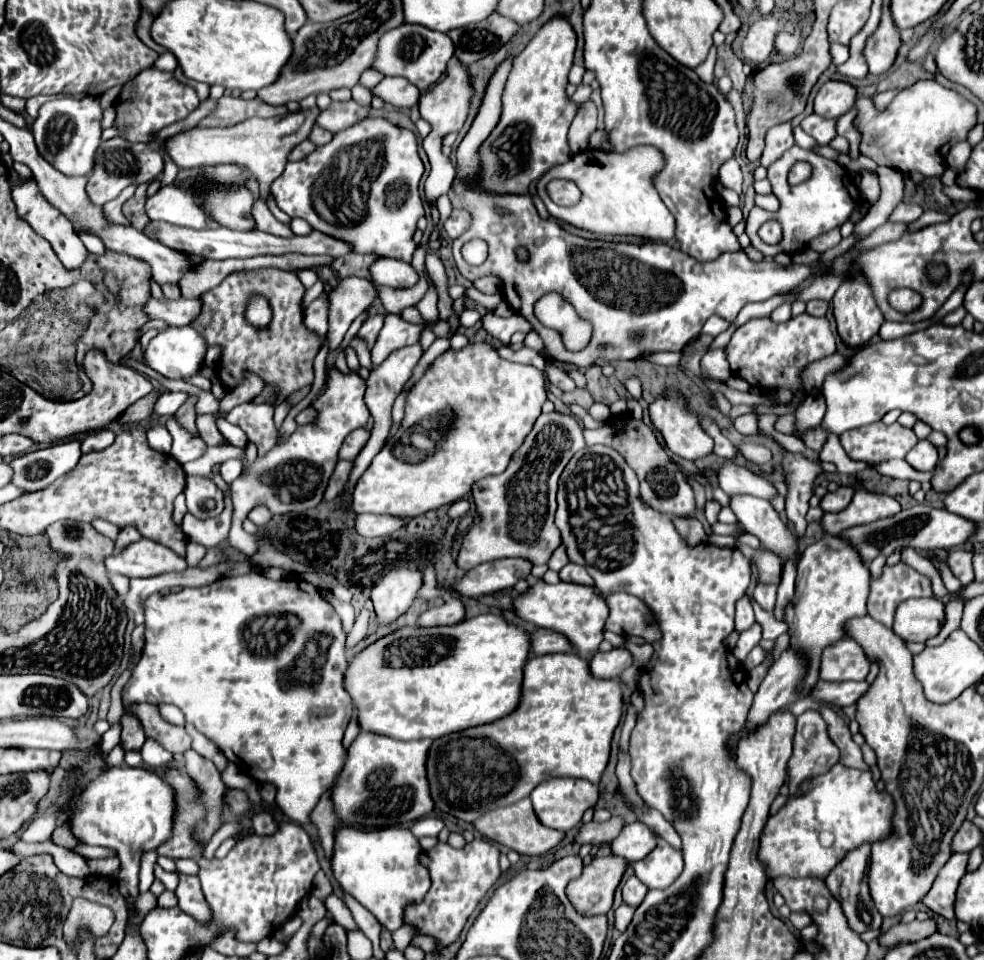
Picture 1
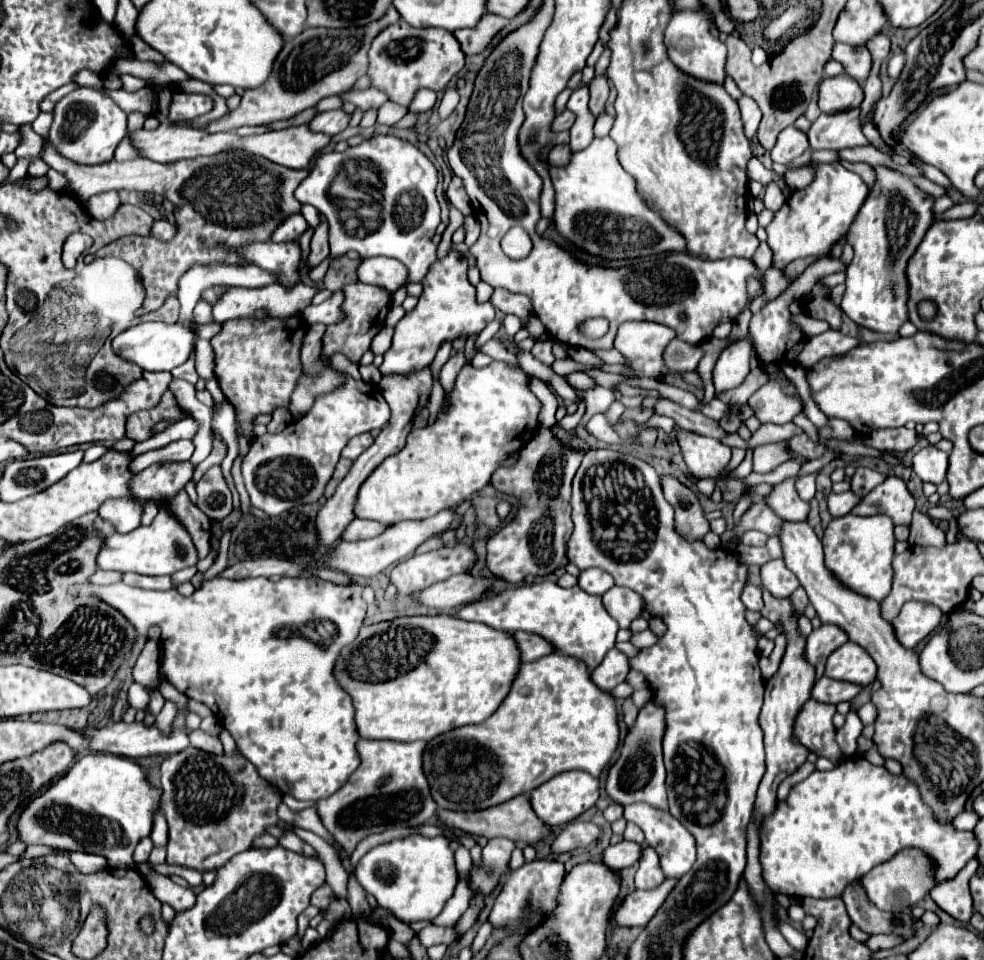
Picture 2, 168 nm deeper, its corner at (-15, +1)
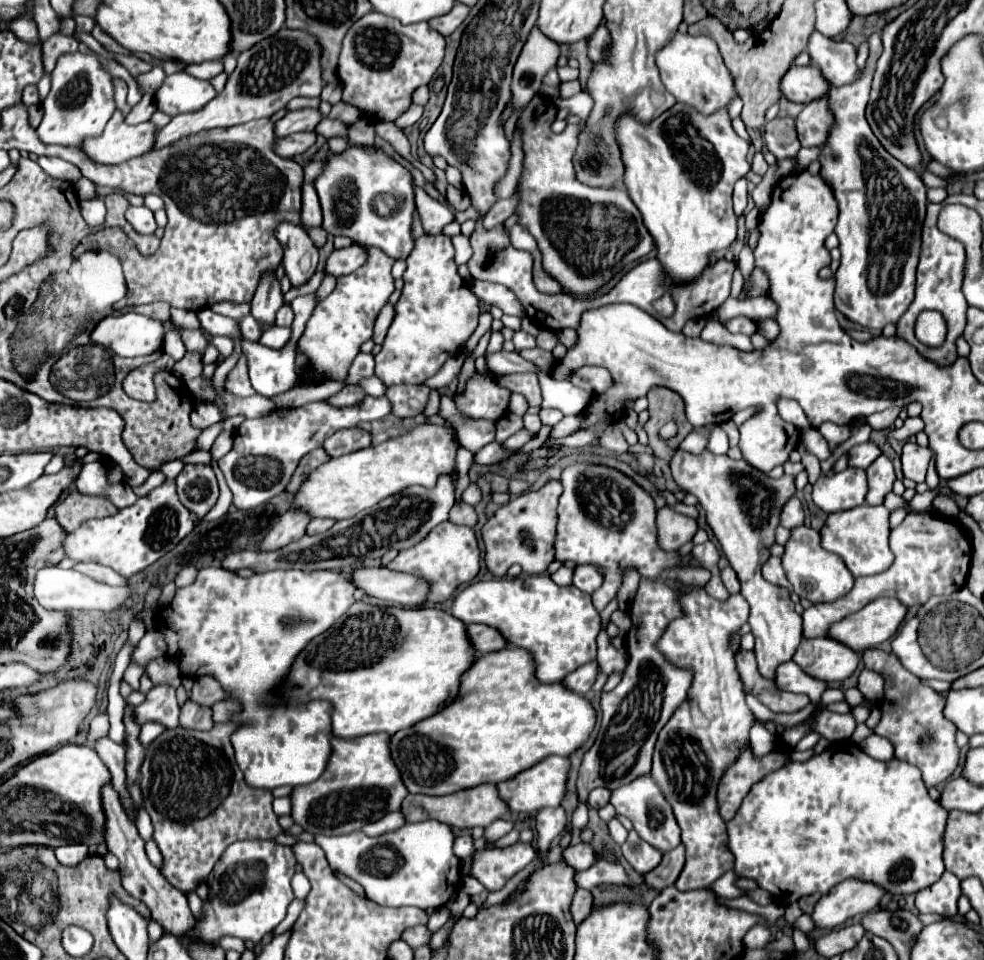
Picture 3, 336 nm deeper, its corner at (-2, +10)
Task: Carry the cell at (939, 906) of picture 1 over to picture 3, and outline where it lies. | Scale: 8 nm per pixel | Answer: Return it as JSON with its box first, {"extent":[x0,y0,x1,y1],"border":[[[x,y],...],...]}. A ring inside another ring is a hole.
{"extent":[916,871,960,917],"border":[[[944,871],[944,875],[930,887],[916,893],[916,907],[920,913],[936,913],[944,917],[954,917],[958,913],[960,879]]]}

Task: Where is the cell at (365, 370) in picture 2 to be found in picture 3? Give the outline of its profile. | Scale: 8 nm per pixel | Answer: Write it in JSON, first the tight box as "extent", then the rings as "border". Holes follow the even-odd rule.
{"extent":[346,353,374,385],"border":[[[358,353],[352,367],[350,367],[350,373],[346,377],[346,385],[356,385],[362,377],[370,377],[374,373],[374,359],[370,353]]]}

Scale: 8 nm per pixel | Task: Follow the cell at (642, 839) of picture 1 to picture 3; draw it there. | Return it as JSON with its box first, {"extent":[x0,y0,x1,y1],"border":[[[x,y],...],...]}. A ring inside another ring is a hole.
{"extent":[564,843,598,871],"border":[[[578,843],[578,845],[564,849],[564,859],[566,859],[566,863],[572,863],[574,869],[584,871],[596,863],[598,853],[594,851],[594,847],[590,843]]]}

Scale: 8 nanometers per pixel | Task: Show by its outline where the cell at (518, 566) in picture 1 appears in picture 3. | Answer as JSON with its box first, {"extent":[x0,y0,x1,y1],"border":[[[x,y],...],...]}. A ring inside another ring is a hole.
{"extent":[354,567,430,607],"border":[[[366,567],[354,573],[354,583],[366,595],[384,599],[394,605],[420,607],[426,603],[430,583],[418,575],[390,571],[386,567]]]}

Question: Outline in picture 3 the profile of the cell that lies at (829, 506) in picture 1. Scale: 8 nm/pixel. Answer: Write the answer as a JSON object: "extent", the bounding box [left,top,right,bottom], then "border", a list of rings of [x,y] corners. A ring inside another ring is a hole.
{"extent":[848,443,880,469],"border":[[[862,443],[850,449],[848,453],[848,467],[856,469],[868,469],[876,459],[880,457],[880,449],[872,443]]]}

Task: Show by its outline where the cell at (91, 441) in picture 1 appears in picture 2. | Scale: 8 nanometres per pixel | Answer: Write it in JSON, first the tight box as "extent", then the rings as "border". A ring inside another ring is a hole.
{"extent":[83,444,107,462],"border":[[[93,444],[93,446],[89,446],[89,448],[85,450],[83,462],[95,462],[95,460],[99,460],[105,452],[107,452],[105,446],[101,446],[101,444]]]}

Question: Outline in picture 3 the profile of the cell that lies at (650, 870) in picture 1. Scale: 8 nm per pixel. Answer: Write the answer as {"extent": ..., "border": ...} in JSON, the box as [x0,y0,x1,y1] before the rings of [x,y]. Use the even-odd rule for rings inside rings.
{"extent":[610,775,680,853],"border":[[[650,775],[636,779],[634,783],[628,783],[626,787],[614,789],[610,803],[616,807],[616,813],[628,817],[634,825],[634,831],[660,853],[672,851],[674,847],[680,845],[680,827],[674,819],[674,813],[670,811],[670,805],[666,803],[666,799],[662,799],[662,793],[658,791],[656,783],[652,783]]]}

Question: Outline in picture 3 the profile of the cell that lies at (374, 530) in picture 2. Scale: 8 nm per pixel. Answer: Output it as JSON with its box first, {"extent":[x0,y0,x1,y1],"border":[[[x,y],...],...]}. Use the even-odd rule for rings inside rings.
{"extent":[308,519,336,535],"border":[[[314,519],[308,527],[308,535],[314,535],[314,533],[324,533],[328,531],[332,525],[336,523],[336,519]]]}

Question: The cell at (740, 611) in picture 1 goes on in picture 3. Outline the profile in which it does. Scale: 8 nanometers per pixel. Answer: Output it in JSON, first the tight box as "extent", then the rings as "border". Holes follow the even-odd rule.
{"extent":[720,567,740,595],"border":[[[732,567],[722,569],[720,575],[722,575],[722,583],[724,583],[724,587],[728,589],[728,593],[732,593],[732,595],[734,595],[734,593],[740,593],[740,581],[738,581],[736,571],[734,571]]]}

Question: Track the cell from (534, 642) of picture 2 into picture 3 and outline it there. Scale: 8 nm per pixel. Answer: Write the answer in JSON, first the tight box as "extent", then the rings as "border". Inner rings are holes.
{"extent":[468,623,508,655],"border":[[[484,623],[468,625],[468,635],[480,655],[490,653],[490,651],[500,651],[508,645],[508,641],[502,637],[502,633],[496,627],[490,627]]]}

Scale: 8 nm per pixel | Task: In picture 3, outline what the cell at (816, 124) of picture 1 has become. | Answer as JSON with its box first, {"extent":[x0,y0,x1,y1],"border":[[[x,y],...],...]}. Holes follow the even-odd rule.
{"extent":[796,99,834,147],"border":[[[816,99],[808,103],[802,113],[796,117],[798,139],[802,147],[822,145],[834,125],[834,113],[830,111],[828,99]]]}

